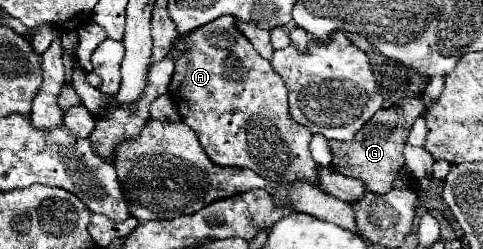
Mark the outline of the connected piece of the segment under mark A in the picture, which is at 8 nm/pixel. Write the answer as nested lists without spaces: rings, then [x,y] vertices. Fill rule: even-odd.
[[[221,16],[195,28],[183,36],[183,42],[185,48],[173,46],[167,54],[175,60],[169,94],[181,120],[195,130],[207,156],[217,166],[249,168],[269,180],[293,182],[293,188],[281,186],[273,192],[275,204],[293,204],[297,212],[357,232],[353,208],[315,186],[317,164],[309,154],[311,132],[289,116],[287,88],[281,76],[257,56],[257,50],[237,30],[233,16]]]

